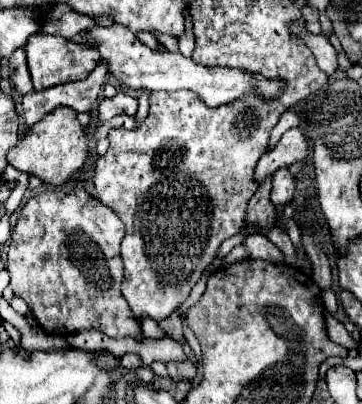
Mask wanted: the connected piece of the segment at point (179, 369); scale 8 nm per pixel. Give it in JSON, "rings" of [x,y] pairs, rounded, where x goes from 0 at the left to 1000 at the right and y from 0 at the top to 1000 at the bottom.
{"rings":[[[506,894],[506,899],[461,899],[461,918],[472,938],[500,938],[500,943],[533,943],[544,918],[533,908],[528,894]]]}

